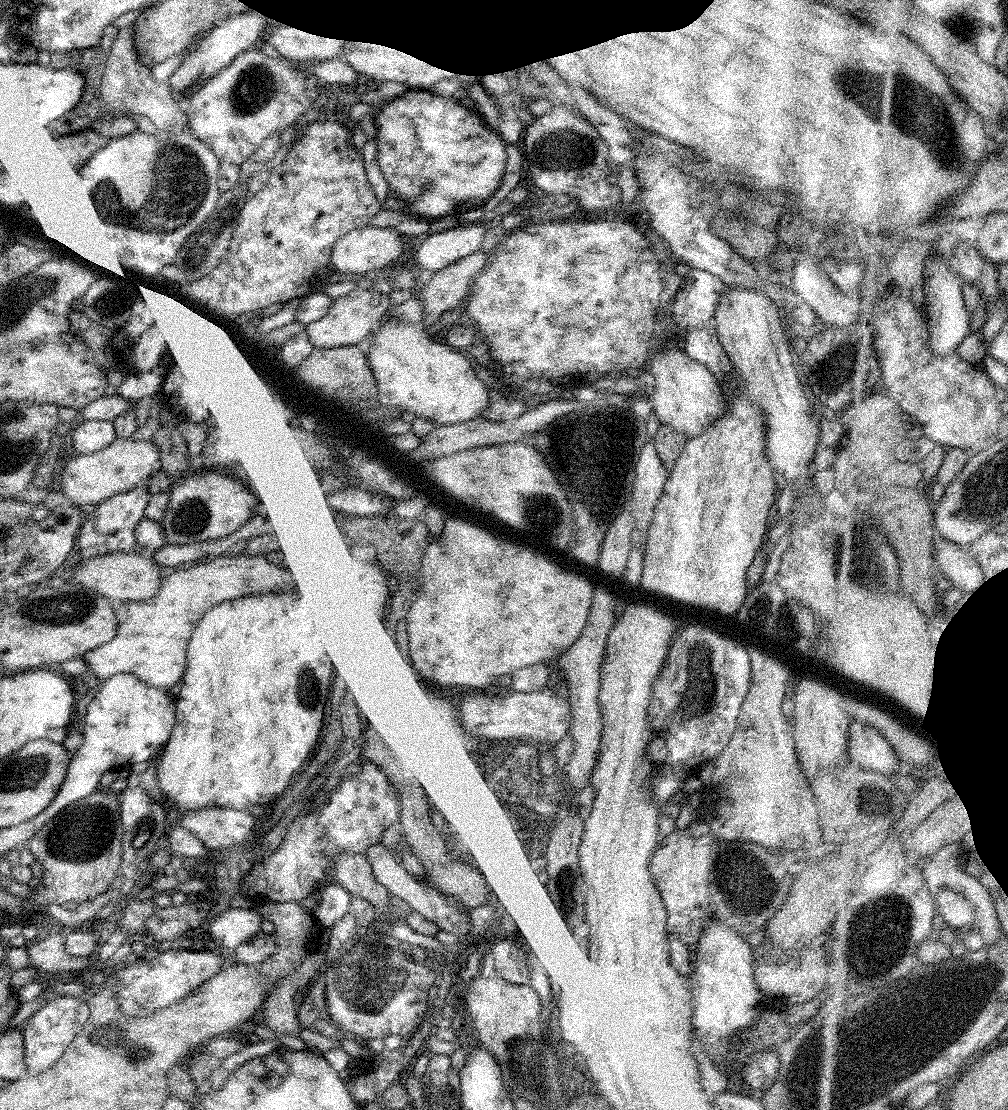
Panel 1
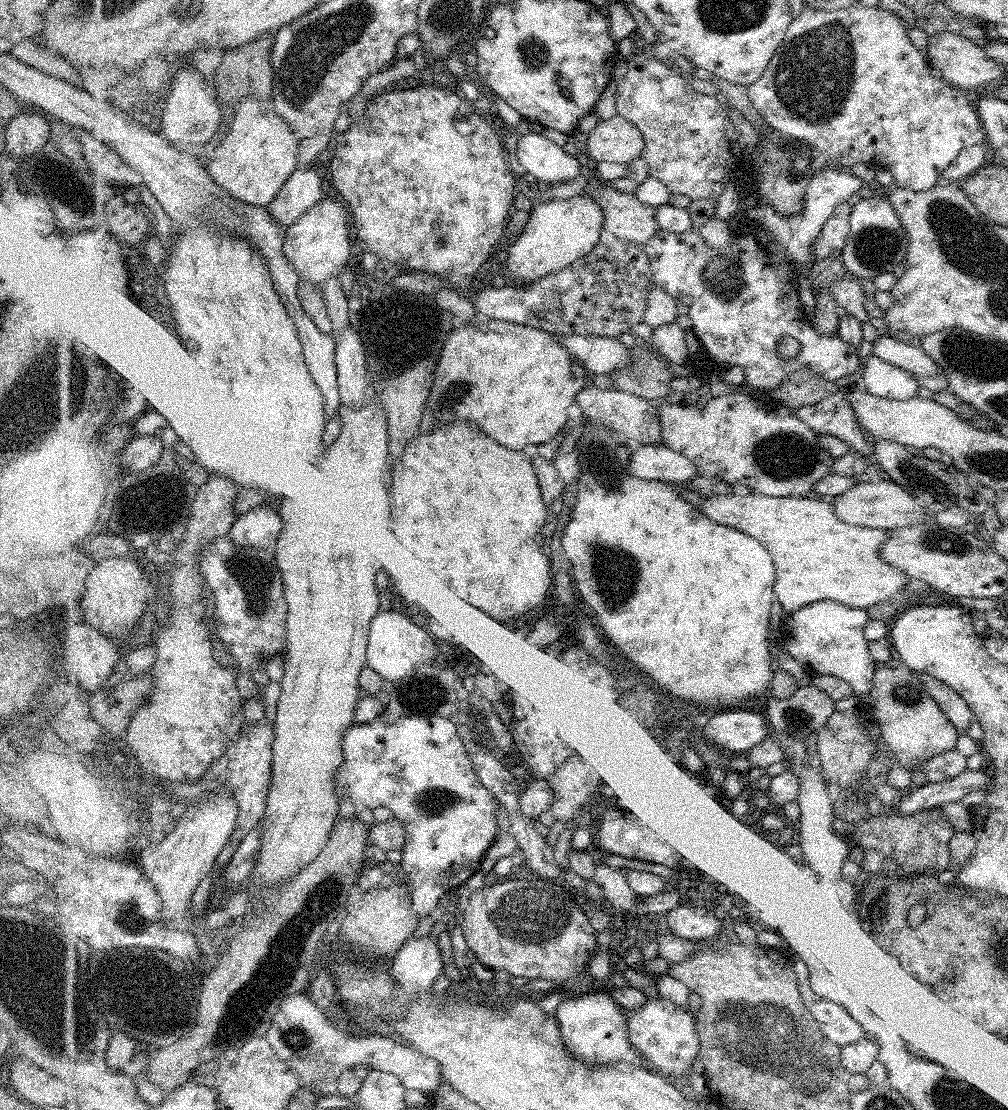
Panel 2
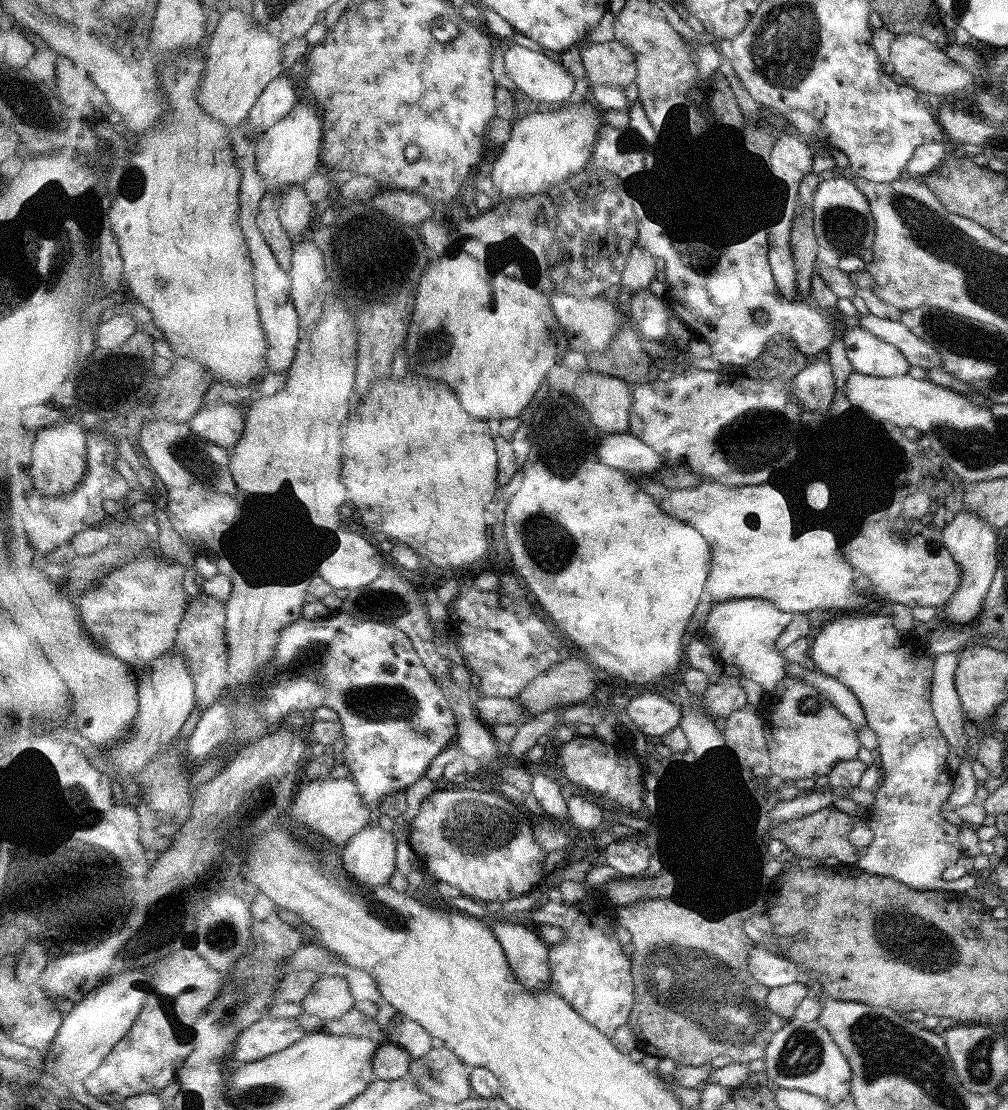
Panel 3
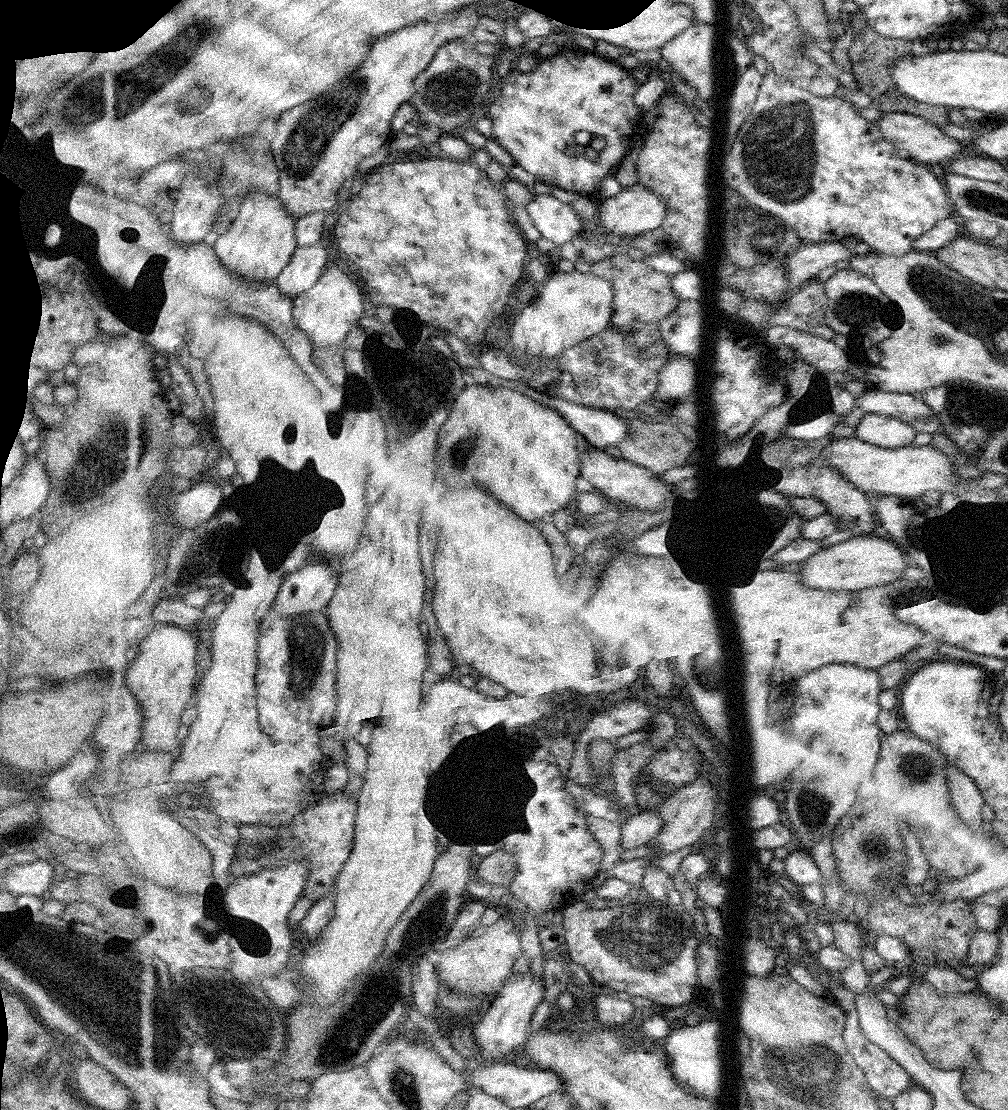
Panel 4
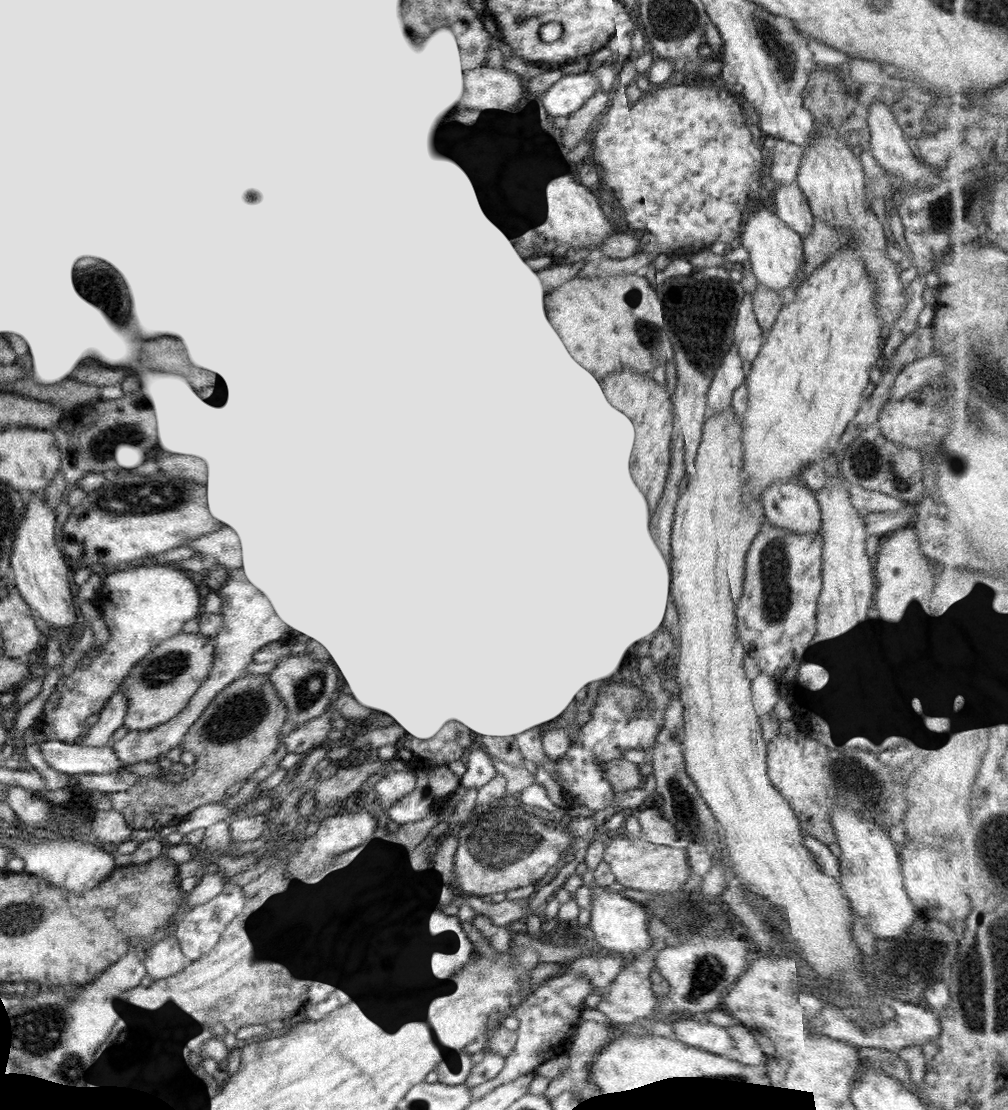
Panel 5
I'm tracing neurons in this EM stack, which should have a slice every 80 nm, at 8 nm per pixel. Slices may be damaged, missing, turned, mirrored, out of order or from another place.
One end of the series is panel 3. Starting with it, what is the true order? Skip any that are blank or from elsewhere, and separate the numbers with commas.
3, 2, 4, 5, 1

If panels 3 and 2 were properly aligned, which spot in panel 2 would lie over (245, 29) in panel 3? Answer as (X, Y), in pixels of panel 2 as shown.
(268, 107)

